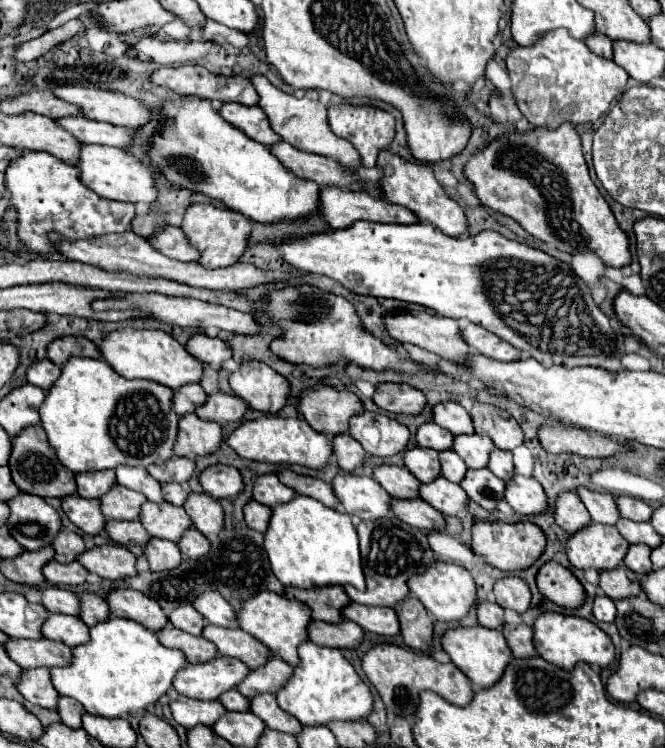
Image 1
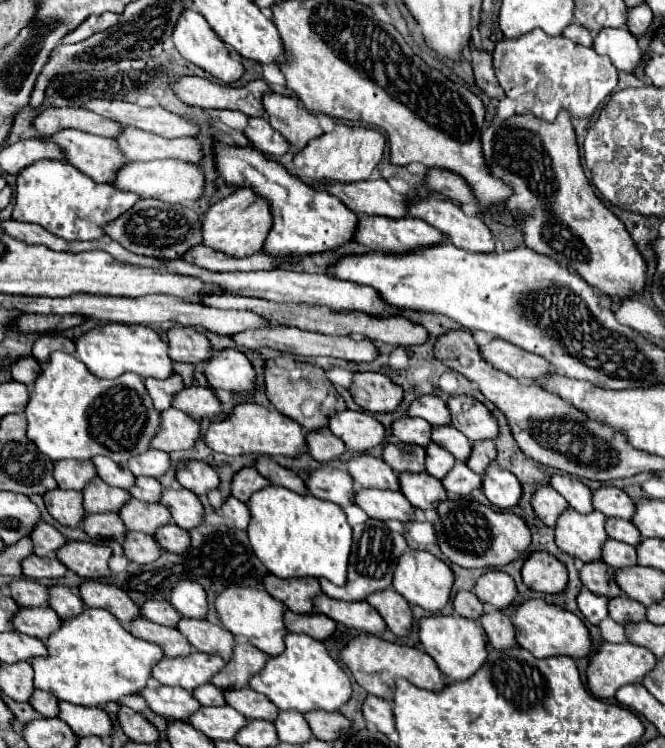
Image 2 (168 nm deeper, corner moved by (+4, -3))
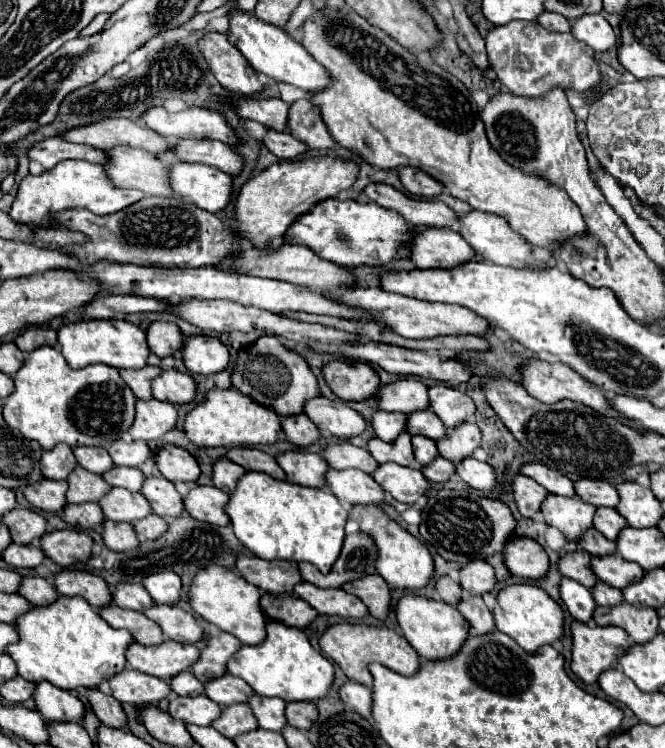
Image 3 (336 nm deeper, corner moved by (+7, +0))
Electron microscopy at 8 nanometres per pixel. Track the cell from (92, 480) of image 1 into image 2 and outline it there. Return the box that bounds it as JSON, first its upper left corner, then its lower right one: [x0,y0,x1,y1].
[54,459,96,489]

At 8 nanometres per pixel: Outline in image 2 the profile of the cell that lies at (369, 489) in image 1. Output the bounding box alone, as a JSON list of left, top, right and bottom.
[306,465,354,507]

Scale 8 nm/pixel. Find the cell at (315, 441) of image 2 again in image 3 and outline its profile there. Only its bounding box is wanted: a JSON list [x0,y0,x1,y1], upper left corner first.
[283,414,321,448]

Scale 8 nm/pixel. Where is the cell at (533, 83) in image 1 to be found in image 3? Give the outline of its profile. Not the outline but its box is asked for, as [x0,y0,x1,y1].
[485,20,601,98]

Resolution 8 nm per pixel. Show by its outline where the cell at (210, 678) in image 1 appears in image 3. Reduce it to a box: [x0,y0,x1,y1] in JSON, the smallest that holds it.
[127,640,199,682]

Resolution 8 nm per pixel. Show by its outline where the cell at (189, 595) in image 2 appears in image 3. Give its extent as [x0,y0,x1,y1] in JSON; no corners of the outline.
[143,570,181,606]

